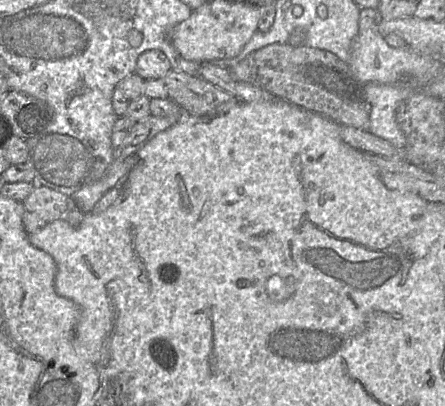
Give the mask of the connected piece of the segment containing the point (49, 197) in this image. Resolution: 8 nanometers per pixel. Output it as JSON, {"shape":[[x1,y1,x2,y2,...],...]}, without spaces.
{"shape":[[35,186,22,204,22,221,28,234,56,220,77,227,84,219,84,213,70,196,44,186]]}

